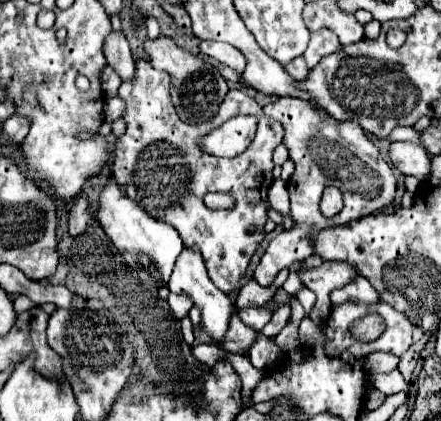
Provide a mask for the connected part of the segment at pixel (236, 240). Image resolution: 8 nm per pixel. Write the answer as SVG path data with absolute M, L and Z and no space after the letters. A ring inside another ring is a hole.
M139 59L137 61L137 71L133 81L123 83L119 87L119 97L125 101L125 111L121 115L121 119L127 125L125 135L121 135L115 143L115 151L113 151L113 159L111 159L111 171L115 181L125 189L127 197L131 197L133 201L137 201L139 205L143 205L153 217L173 225L185 247L189 249L199 249L207 267L207 273L211 277L211 281L223 291L223 293L231 293L239 287L239 283L245 277L247 265L257 249L257 245L265 239L264 225L268 219L267 211L271 209L269 201L267 201L267 193L273 185L273 149L283 141L283 125L275 119L269 119L263 115L259 103L245 95L243 91L229 91L225 95L225 101L219 105L217 117L213 117L213 121L207 121L205 125L189 125L183 123L177 117L177 111L171 103L171 95L169 95L169 75L165 71L157 71L149 65L149 61ZM237 115L257 115L259 117L259 127L257 127L257 135L253 139L253 143L249 145L249 149L241 155L237 155L235 159L221 159L221 157L213 157L207 155L199 149L197 141L207 135L209 131L213 131L215 127L219 127L221 123L227 121L227 117L237 117ZM211 191L219 191L219 193L229 193L235 197L235 209L231 211L211 211L205 207L203 203L203 195L211 193ZM249 227L257 227L257 233L249 235L247 229Z

